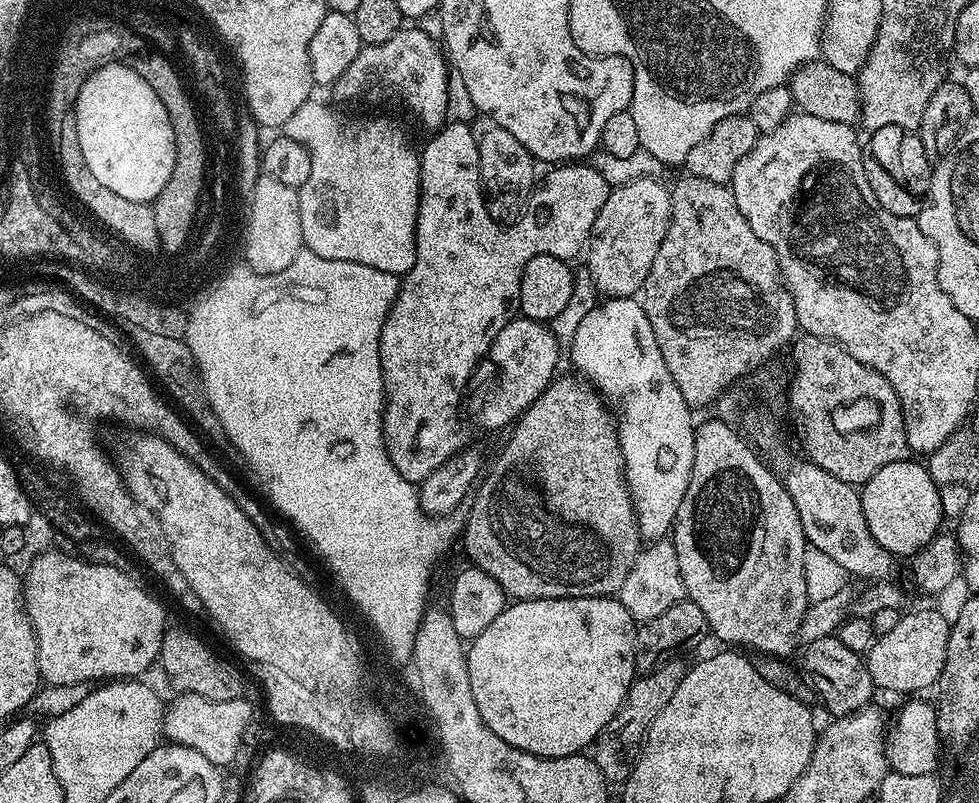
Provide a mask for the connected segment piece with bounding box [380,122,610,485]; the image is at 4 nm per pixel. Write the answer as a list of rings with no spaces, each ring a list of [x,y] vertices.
[[[448,122],[428,140],[425,148],[419,149],[420,153],[420,209],[418,210],[418,222],[416,223],[416,257],[414,266],[405,272],[402,277],[400,293],[396,296],[396,303],[388,312],[388,317],[382,328],[380,339],[380,357],[382,358],[382,374],[384,375],[384,445],[390,454],[390,462],[394,462],[394,470],[402,474],[411,484],[419,485],[438,466],[442,466],[451,456],[456,455],[465,447],[464,428],[460,425],[460,399],[464,396],[464,387],[472,376],[472,371],[480,364],[480,359],[488,356],[488,348],[494,342],[498,330],[506,326],[513,319],[520,302],[520,283],[522,282],[522,270],[526,270],[526,262],[538,254],[551,254],[554,258],[575,261],[575,256],[585,251],[589,243],[592,227],[602,210],[606,206],[606,198],[610,187],[599,170],[592,162],[565,162],[553,167],[548,177],[543,177],[542,183],[533,191],[532,199],[528,202],[528,208],[524,216],[515,224],[507,226],[496,223],[484,205],[484,194],[480,186],[480,167],[478,166],[478,136],[471,123]]]

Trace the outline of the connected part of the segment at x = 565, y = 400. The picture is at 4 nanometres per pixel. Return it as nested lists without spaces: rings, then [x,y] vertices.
[[[560,374],[548,385],[548,389],[525,410],[507,433],[508,441],[504,449],[496,456],[492,464],[492,473],[479,481],[471,497],[472,509],[468,512],[468,521],[462,524],[464,552],[469,556],[471,567],[481,568],[498,586],[502,586],[505,597],[517,600],[545,600],[546,598],[582,598],[583,596],[611,597],[619,593],[622,582],[636,566],[636,557],[642,551],[640,528],[636,524],[636,507],[632,504],[632,494],[628,491],[628,481],[624,478],[624,459],[620,449],[618,420],[610,411],[599,392],[579,375]]]

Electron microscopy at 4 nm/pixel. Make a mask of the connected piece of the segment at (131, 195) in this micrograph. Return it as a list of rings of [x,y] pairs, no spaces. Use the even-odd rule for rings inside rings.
[[[131,67],[107,68],[102,77],[89,82],[86,98],[80,99],[80,137],[84,139],[86,154],[89,155],[89,161],[94,166],[97,178],[108,182],[114,194],[130,202],[147,204],[155,202],[166,184],[170,182],[176,147],[174,130],[170,126],[166,106],[162,106],[158,94],[150,90],[146,78],[136,74]]]

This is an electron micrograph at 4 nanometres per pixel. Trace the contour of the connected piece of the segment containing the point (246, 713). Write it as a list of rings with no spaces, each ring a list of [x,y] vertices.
[[[182,692],[175,698],[177,700],[167,705],[164,714],[163,735],[173,744],[198,750],[202,758],[207,758],[217,768],[227,769],[227,764],[234,763],[236,755],[242,752],[246,726],[254,720],[247,699],[207,700],[193,692]]]

